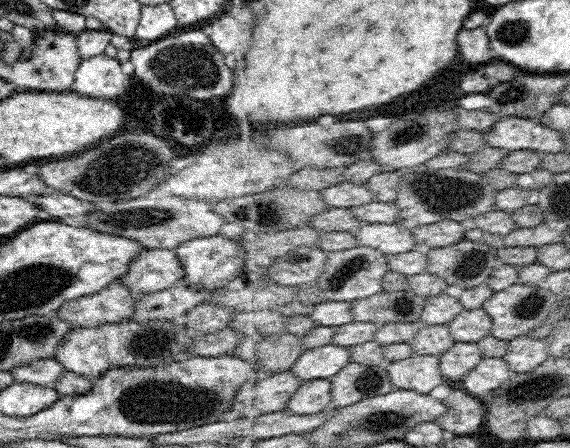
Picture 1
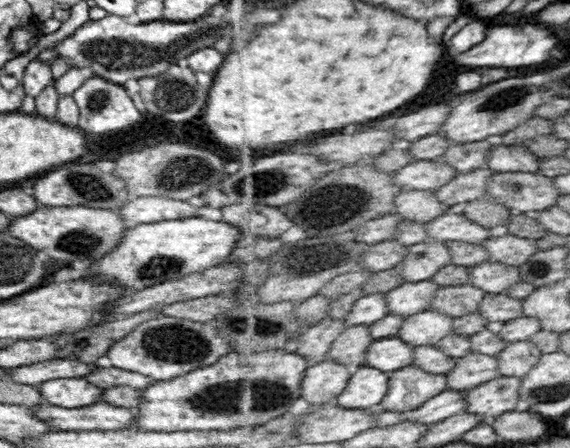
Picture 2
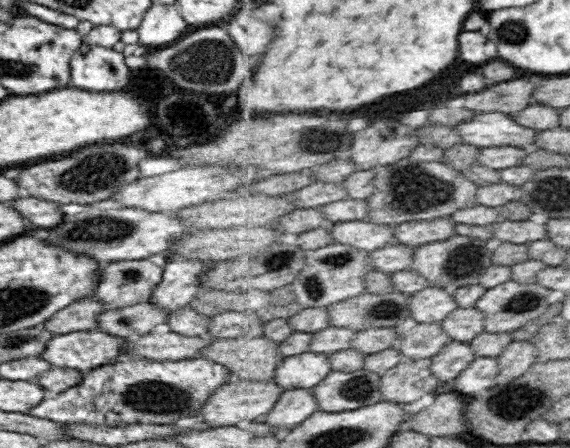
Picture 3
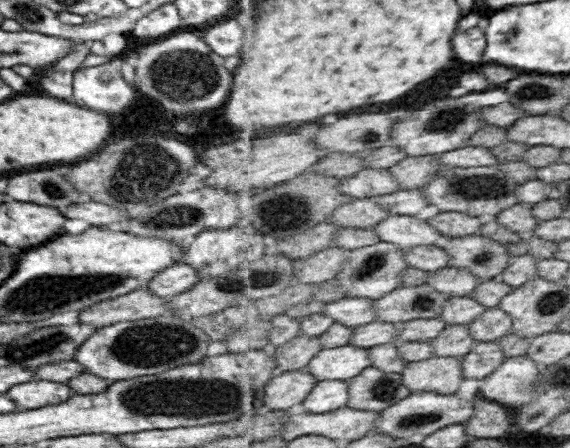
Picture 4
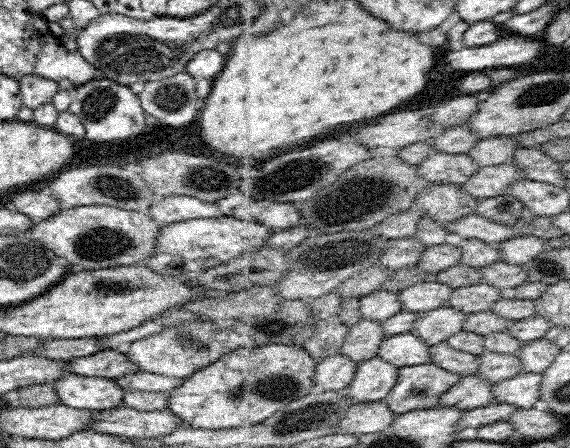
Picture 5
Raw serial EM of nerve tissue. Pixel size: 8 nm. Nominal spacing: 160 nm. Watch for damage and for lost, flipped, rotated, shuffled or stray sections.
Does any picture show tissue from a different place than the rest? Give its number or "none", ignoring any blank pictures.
none

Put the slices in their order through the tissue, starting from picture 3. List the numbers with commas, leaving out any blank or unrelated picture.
3, 1, 4, 2, 5

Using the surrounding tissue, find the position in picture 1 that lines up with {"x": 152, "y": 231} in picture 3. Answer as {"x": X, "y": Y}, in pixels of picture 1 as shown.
{"x": 155, "y": 224}

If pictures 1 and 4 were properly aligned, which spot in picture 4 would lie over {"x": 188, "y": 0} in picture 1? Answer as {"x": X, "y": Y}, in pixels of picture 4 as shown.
{"x": 195, "y": 1}

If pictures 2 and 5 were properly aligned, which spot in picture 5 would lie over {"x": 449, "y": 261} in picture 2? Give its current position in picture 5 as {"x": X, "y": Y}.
{"x": 443, "y": 263}

